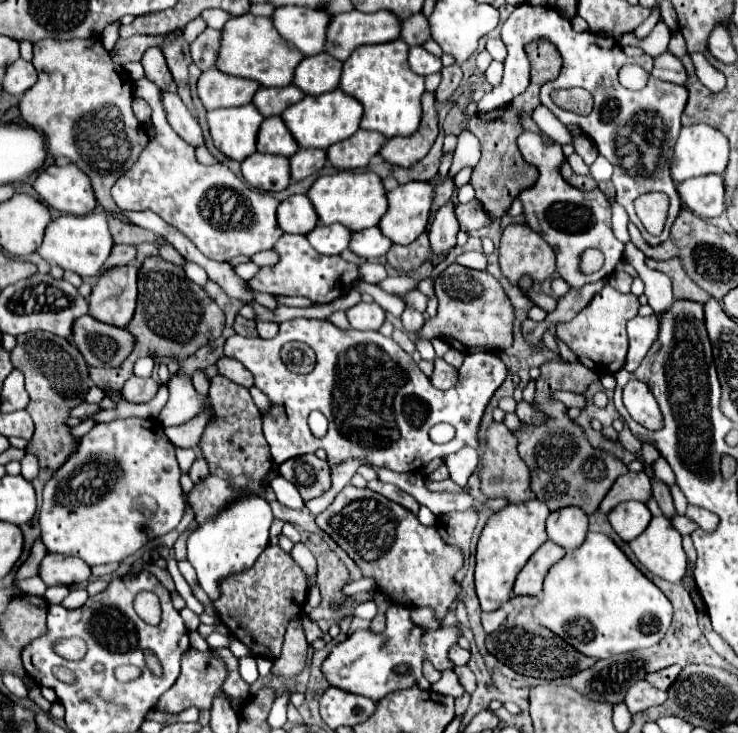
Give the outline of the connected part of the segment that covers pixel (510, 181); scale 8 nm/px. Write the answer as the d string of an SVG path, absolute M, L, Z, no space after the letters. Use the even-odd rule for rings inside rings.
M545 39L529 43L525 47L525 53L529 57L531 74L527 91L523 91L521 95L517 95L507 107L501 107L501 109L495 109L495 111L489 111L489 113L477 113L471 119L465 119L465 111L453 107L449 111L449 115L447 115L447 119L445 119L445 125L443 125L445 133L459 135L463 129L467 129L467 131L471 131L471 133L477 135L477 139L481 143L481 161L473 169L471 185L475 189L475 197L481 201L483 209L491 215L491 219L503 217L507 213L511 201L519 195L519 191L523 191L529 185L533 185L537 181L537 177L539 177L539 171L533 165L525 163L523 157L521 157L521 153L519 153L519 149L517 149L517 137L523 133L517 115L520 113L531 114L531 111L540 104L539 93L541 86L548 81L555 80L562 66L559 51L555 51L555 45L547 43ZM547 69L551 71L551 75L545 73L545 77L543 77L541 71L547 71Z

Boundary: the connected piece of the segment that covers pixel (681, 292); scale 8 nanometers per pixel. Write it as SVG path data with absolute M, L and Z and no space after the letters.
M645 259L645 265L649 269L657 269L661 273L669 275L669 279L673 281L673 293L677 299L687 299L687 301L697 301L697 303L707 303L711 299L711 295L707 295L707 291L703 291L689 279L689 275L683 271L679 259L669 259L669 261Z

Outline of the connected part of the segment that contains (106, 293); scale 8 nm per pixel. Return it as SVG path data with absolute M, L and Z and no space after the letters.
M113 267L105 271L89 295L89 315L113 327L127 327L135 313L137 267Z

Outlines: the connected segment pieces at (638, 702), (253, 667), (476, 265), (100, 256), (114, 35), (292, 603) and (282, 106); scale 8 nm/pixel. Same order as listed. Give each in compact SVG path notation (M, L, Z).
M639 681L633 683L625 695L625 705L629 707L631 713L639 713L645 711L649 707L661 705L667 699L667 693L661 689L655 689L653 685L649 685L647 681Z
M243 657L243 659L239 659L239 673L241 673L241 677L243 677L247 683L253 683L253 681L259 677L255 657Z
M461 253L455 261L469 269L485 269L487 267L487 259L483 253Z
M93 211L85 217L61 215L47 225L43 245L37 249L37 253L47 263L55 263L65 271L73 271L81 277L95 277L95 275L99 275L99 269L105 263L105 259L109 257L111 247L113 247L111 233L107 229L107 219L110 217L118 218L125 223L130 221L120 212Z
M113 23L113 25L109 25L109 27L103 31L103 35L101 35L101 41L103 41L103 45L105 45L107 49L111 49L111 47L113 47L113 43L119 39L117 27L119 27L119 23Z
M269 545L255 561L255 565L231 579L223 579L219 585L221 597L213 603L219 611L219 619L231 629L231 633L245 643L255 655L279 657L285 627L291 617L303 611L307 599L305 573L301 567L281 549Z
M287 85L287 87L259 87L255 97L253 97L253 105L257 107L257 111L263 115L263 117L273 117L273 115L281 115L289 105L301 101L305 95L293 87L293 85Z

